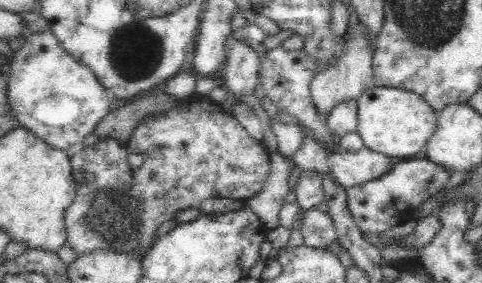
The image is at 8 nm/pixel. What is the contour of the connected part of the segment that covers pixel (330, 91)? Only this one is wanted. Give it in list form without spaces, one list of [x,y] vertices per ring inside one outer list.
[[[351,16],[351,26],[347,28],[343,36],[344,45],[346,46],[345,56],[339,58],[339,62],[331,68],[326,68],[319,74],[313,76],[310,82],[310,93],[315,103],[315,109],[319,113],[323,113],[325,117],[343,101],[356,99],[367,88],[375,85],[373,78],[372,59],[374,54],[374,45],[369,45],[369,37],[365,27],[361,25],[361,21],[357,20],[357,16]]]

